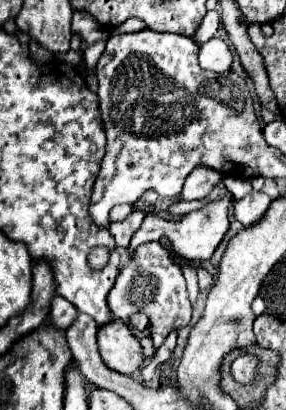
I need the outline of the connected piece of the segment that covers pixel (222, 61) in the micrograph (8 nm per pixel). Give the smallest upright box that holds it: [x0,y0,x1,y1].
[200,38,232,70]

